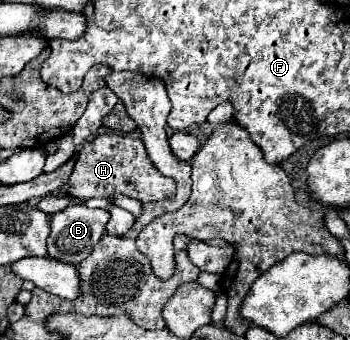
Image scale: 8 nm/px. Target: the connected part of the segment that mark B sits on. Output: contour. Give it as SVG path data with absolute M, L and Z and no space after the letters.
M69 205L61 213L55 213L51 217L51 235L47 239L49 257L63 261L63 263L73 263L73 265L81 263L103 237L107 221L109 221L109 211L89 209L89 207L81 207L81 205Z

